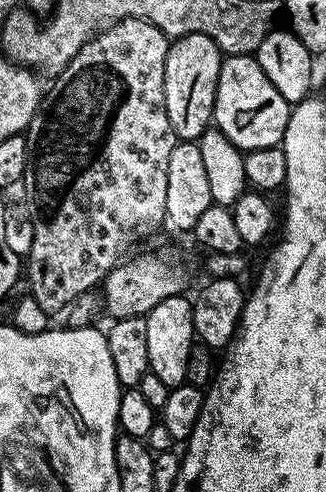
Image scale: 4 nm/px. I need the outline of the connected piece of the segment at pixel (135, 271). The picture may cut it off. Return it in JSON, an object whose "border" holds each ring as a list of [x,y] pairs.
{"border":[[[141,254],[138,258],[131,258],[118,264],[103,283],[103,310],[113,320],[144,318],[151,308],[155,308],[155,304],[181,294],[189,282],[189,274],[181,262],[172,262],[161,254]]]}

